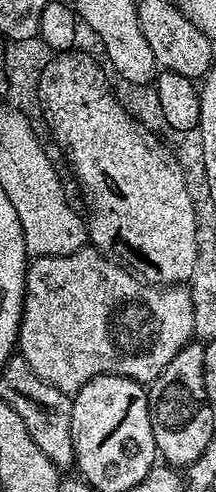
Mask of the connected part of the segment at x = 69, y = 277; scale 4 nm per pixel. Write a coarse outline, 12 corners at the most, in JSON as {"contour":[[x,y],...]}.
{"contour":[[95,248],[32,258],[19,357],[69,396],[151,384],[191,289]]}

